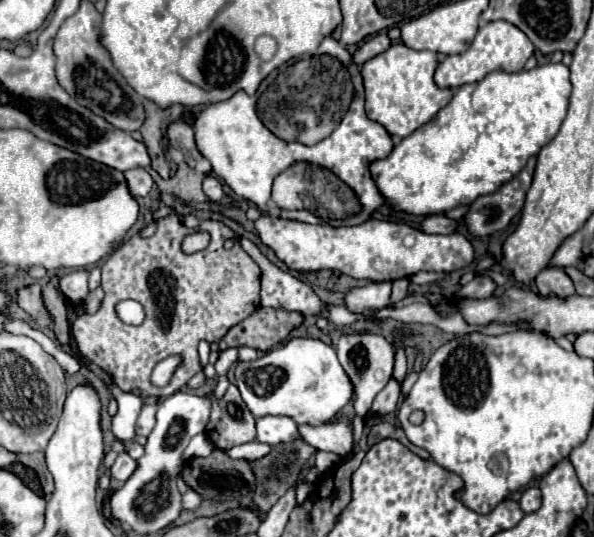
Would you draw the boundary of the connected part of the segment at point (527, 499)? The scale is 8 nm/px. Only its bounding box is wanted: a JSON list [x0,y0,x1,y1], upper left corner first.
[519,488,541,514]

